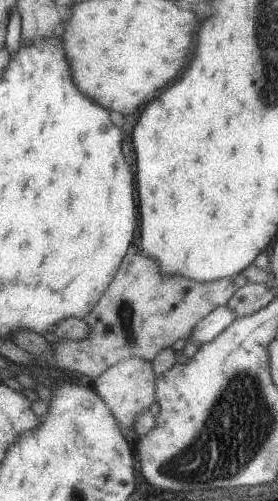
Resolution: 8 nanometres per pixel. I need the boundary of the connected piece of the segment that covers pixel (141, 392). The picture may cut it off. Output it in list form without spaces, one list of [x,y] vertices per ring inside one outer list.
[[[128,357],[104,369],[92,379],[93,390],[108,407],[118,426],[130,430],[126,432],[125,437],[128,444],[134,444],[138,438],[131,428],[133,418],[140,411],[148,409],[148,406],[155,400],[155,377],[151,363],[138,357]]]

